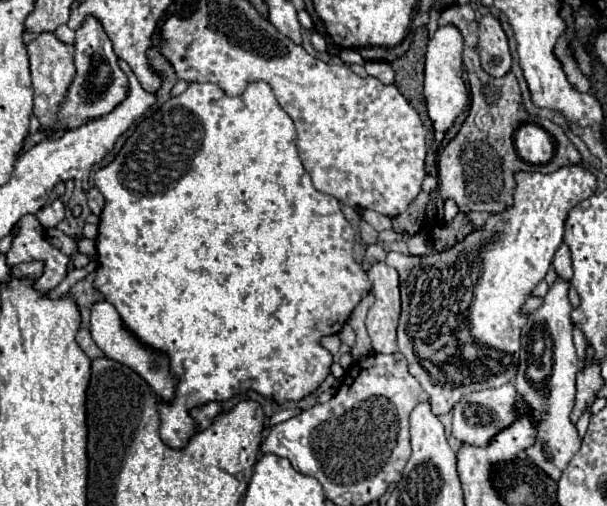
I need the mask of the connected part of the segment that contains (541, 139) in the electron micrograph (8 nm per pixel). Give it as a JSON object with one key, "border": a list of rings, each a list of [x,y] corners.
{"border":[[[526,123],[516,131],[516,145],[528,163],[548,163],[552,159],[552,137],[534,123]]]}

